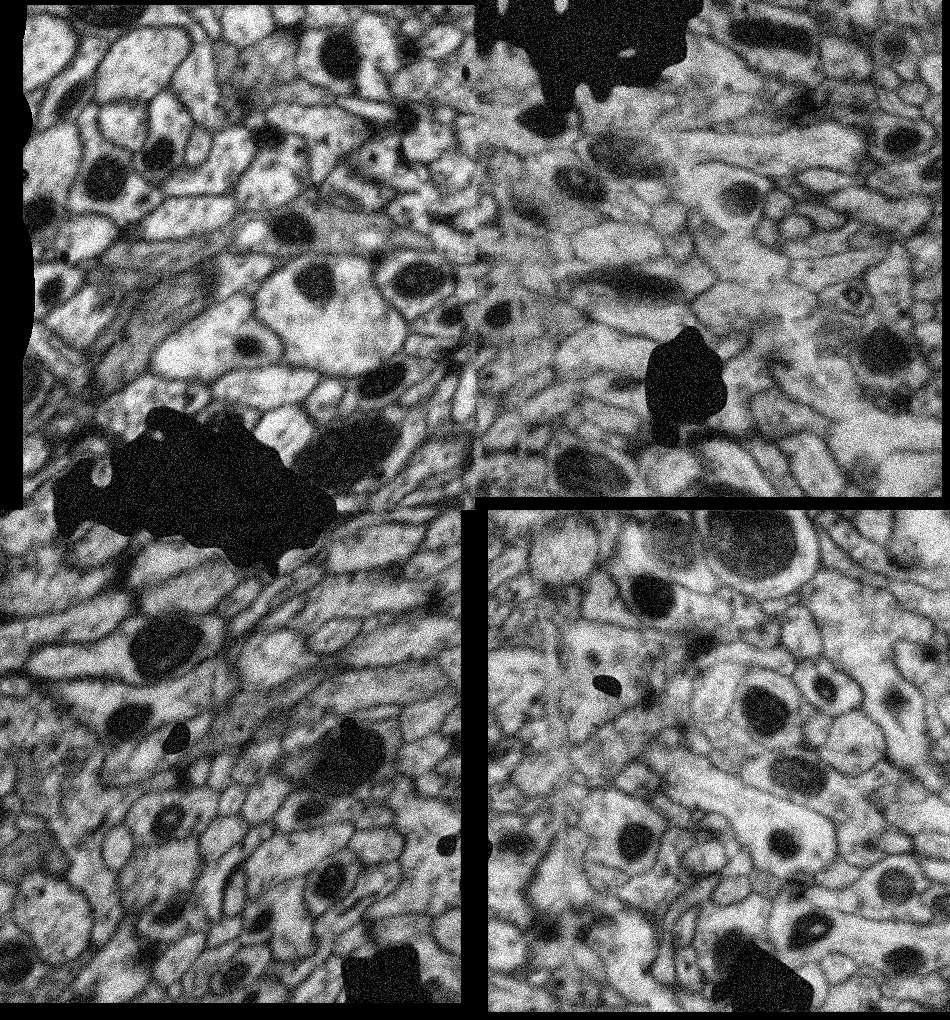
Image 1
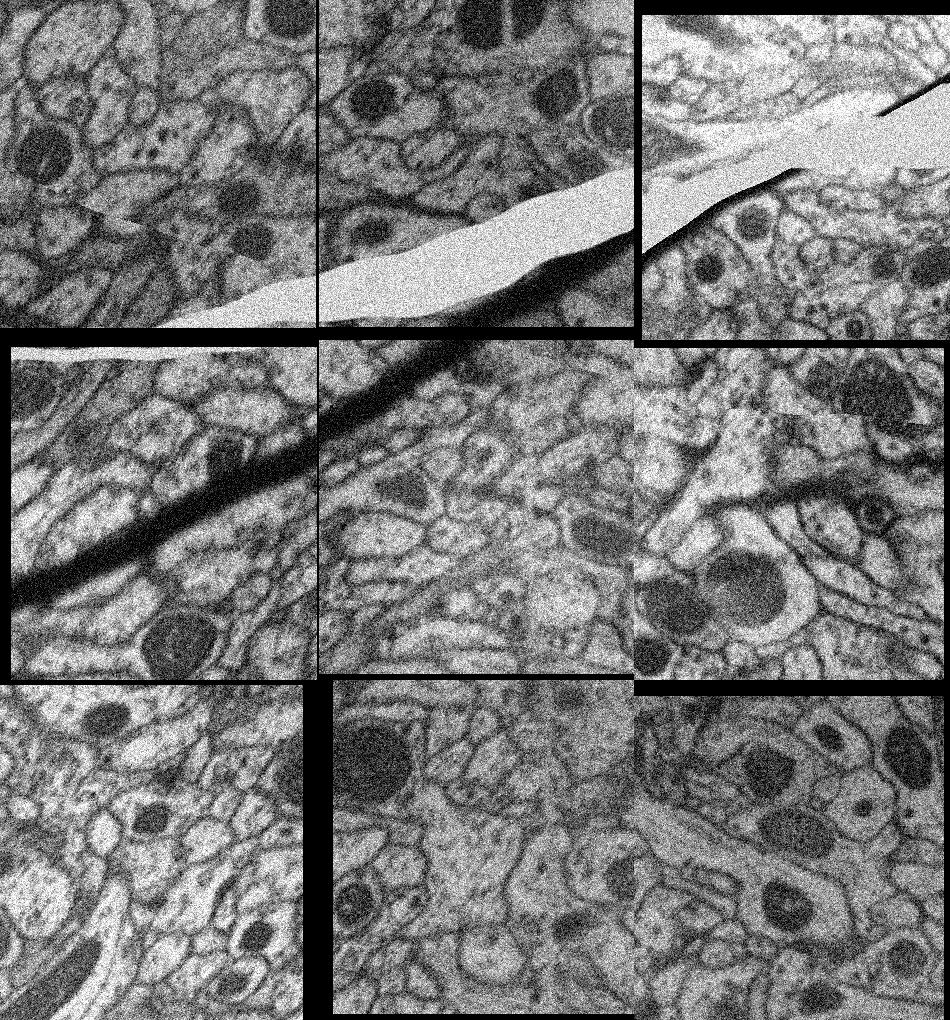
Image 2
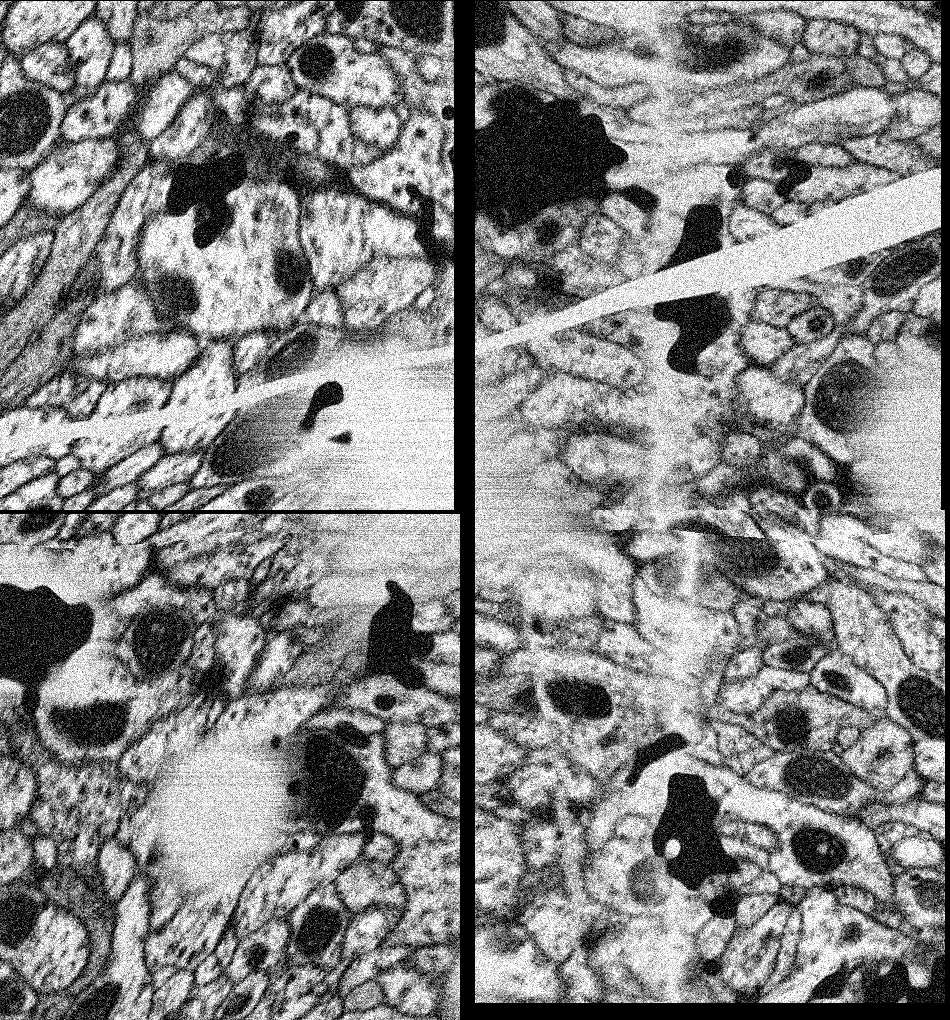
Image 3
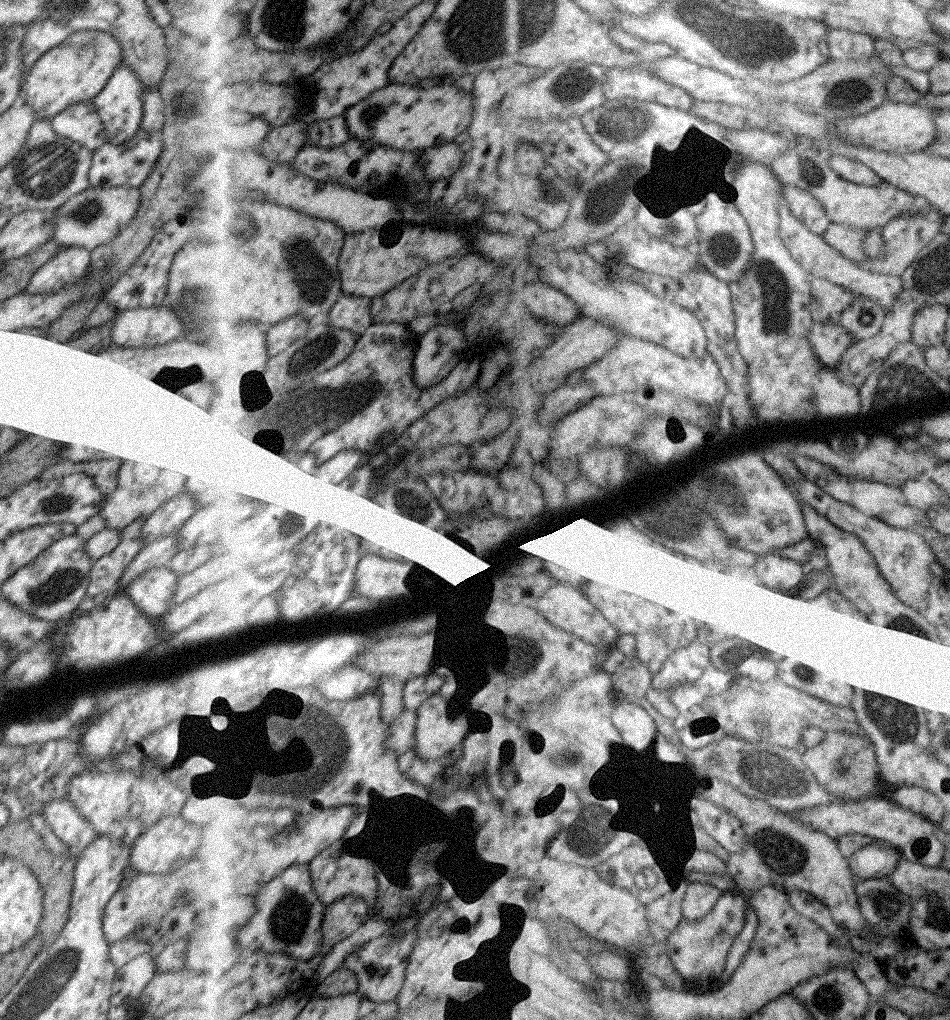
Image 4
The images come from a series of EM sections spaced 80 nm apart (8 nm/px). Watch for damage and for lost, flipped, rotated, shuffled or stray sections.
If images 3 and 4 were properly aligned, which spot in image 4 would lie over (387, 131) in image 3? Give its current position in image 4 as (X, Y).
(448, 159)

